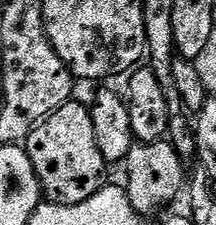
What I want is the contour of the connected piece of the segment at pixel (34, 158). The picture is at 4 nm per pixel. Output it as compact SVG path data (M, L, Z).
M77 100L63 104L51 116L47 116L25 137L23 143L27 156L41 182L44 197L59 206L83 204L95 192L106 185L107 164L95 144L95 124L91 124L89 106L80 106Z

